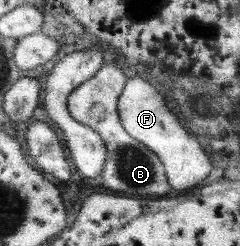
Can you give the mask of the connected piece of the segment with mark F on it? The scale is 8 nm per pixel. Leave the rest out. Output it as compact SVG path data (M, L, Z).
M130 77L128 81L125 80L124 87L118 96L116 107L118 120L126 130L126 133L130 135L130 138L136 139L136 141L139 141L143 146L146 146L152 151L152 153L157 155L157 158L163 165L166 181L170 183L172 189L186 189L186 187L198 185L198 183L210 173L210 169L212 169L210 159L204 155L204 151L202 151L202 147L198 145L198 141L192 139L192 137L180 127L180 123L176 121L176 117L174 117L174 115L168 111L168 107L164 105L162 95L156 93L156 89L154 89L152 85L148 85L144 79L140 79L140 77Z

